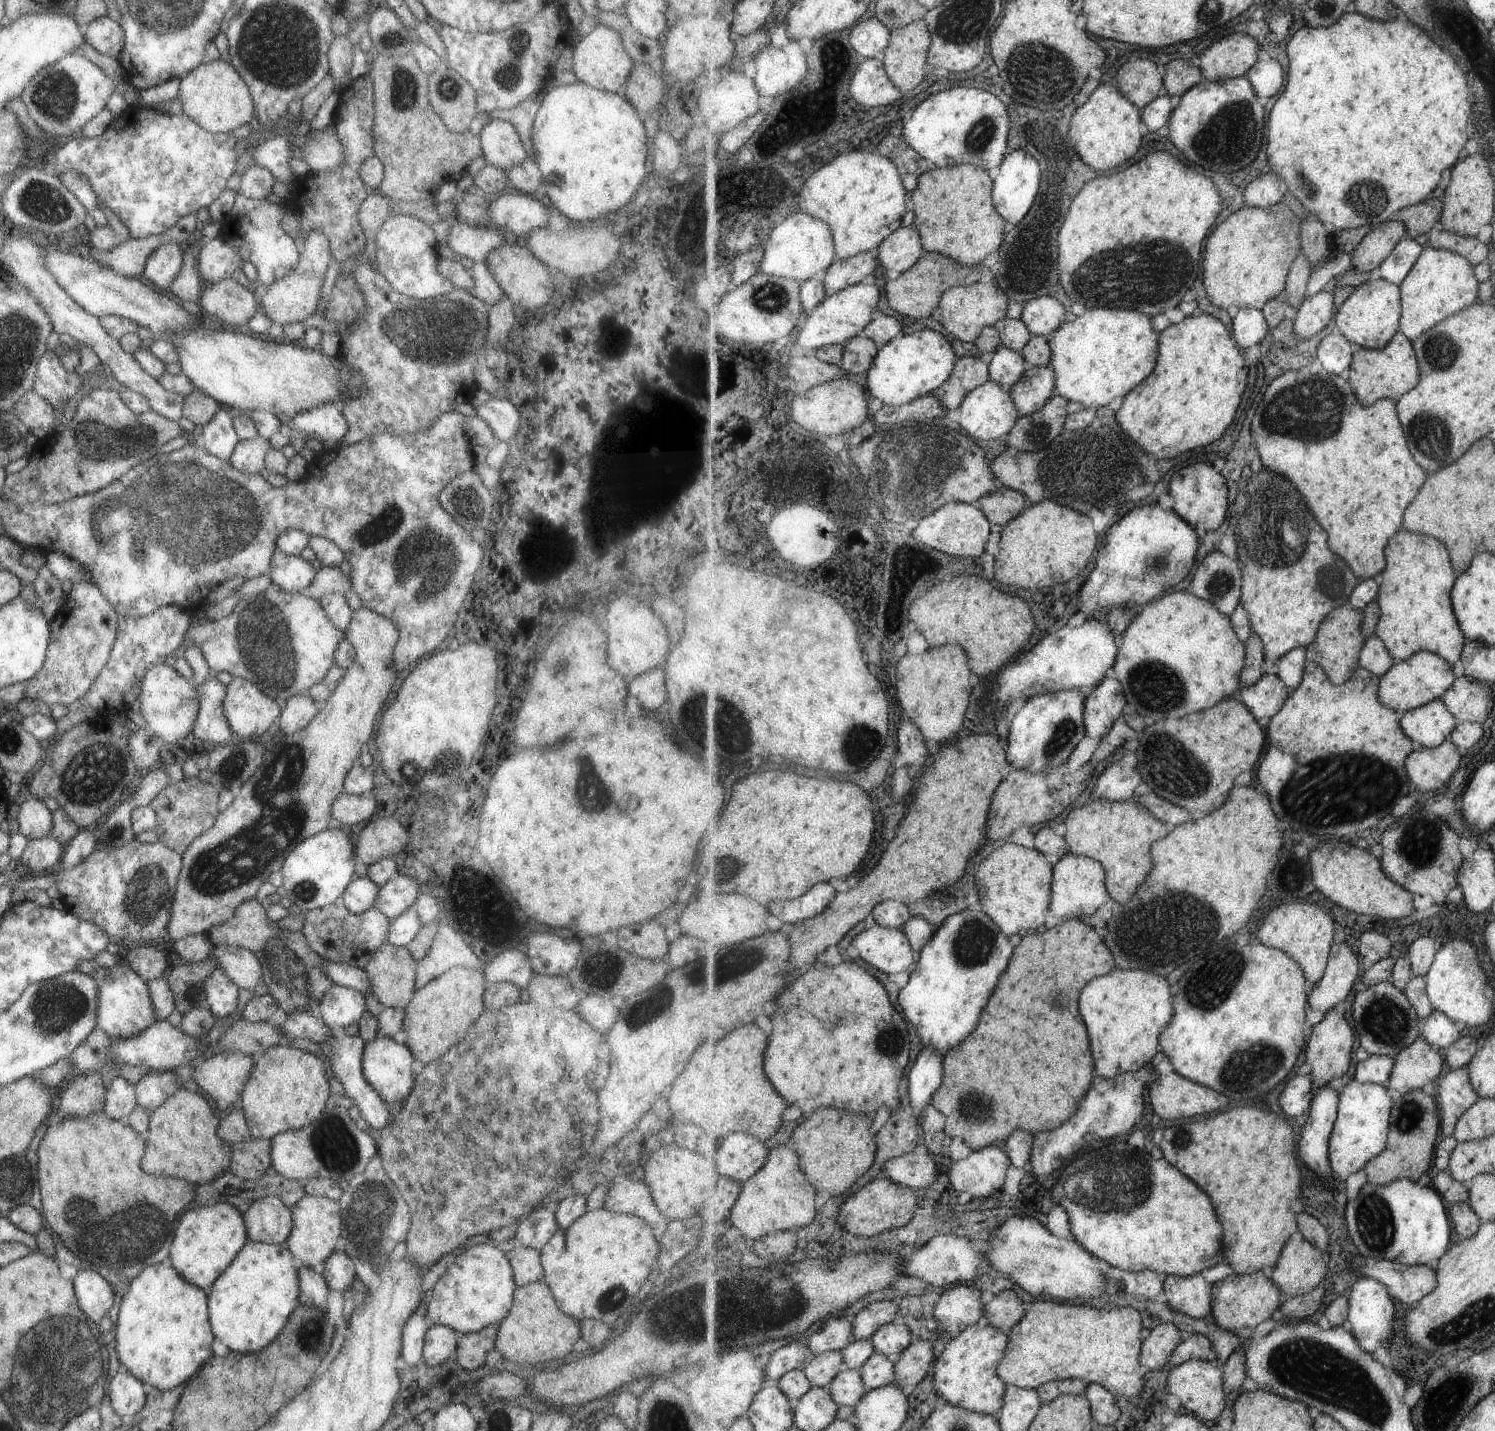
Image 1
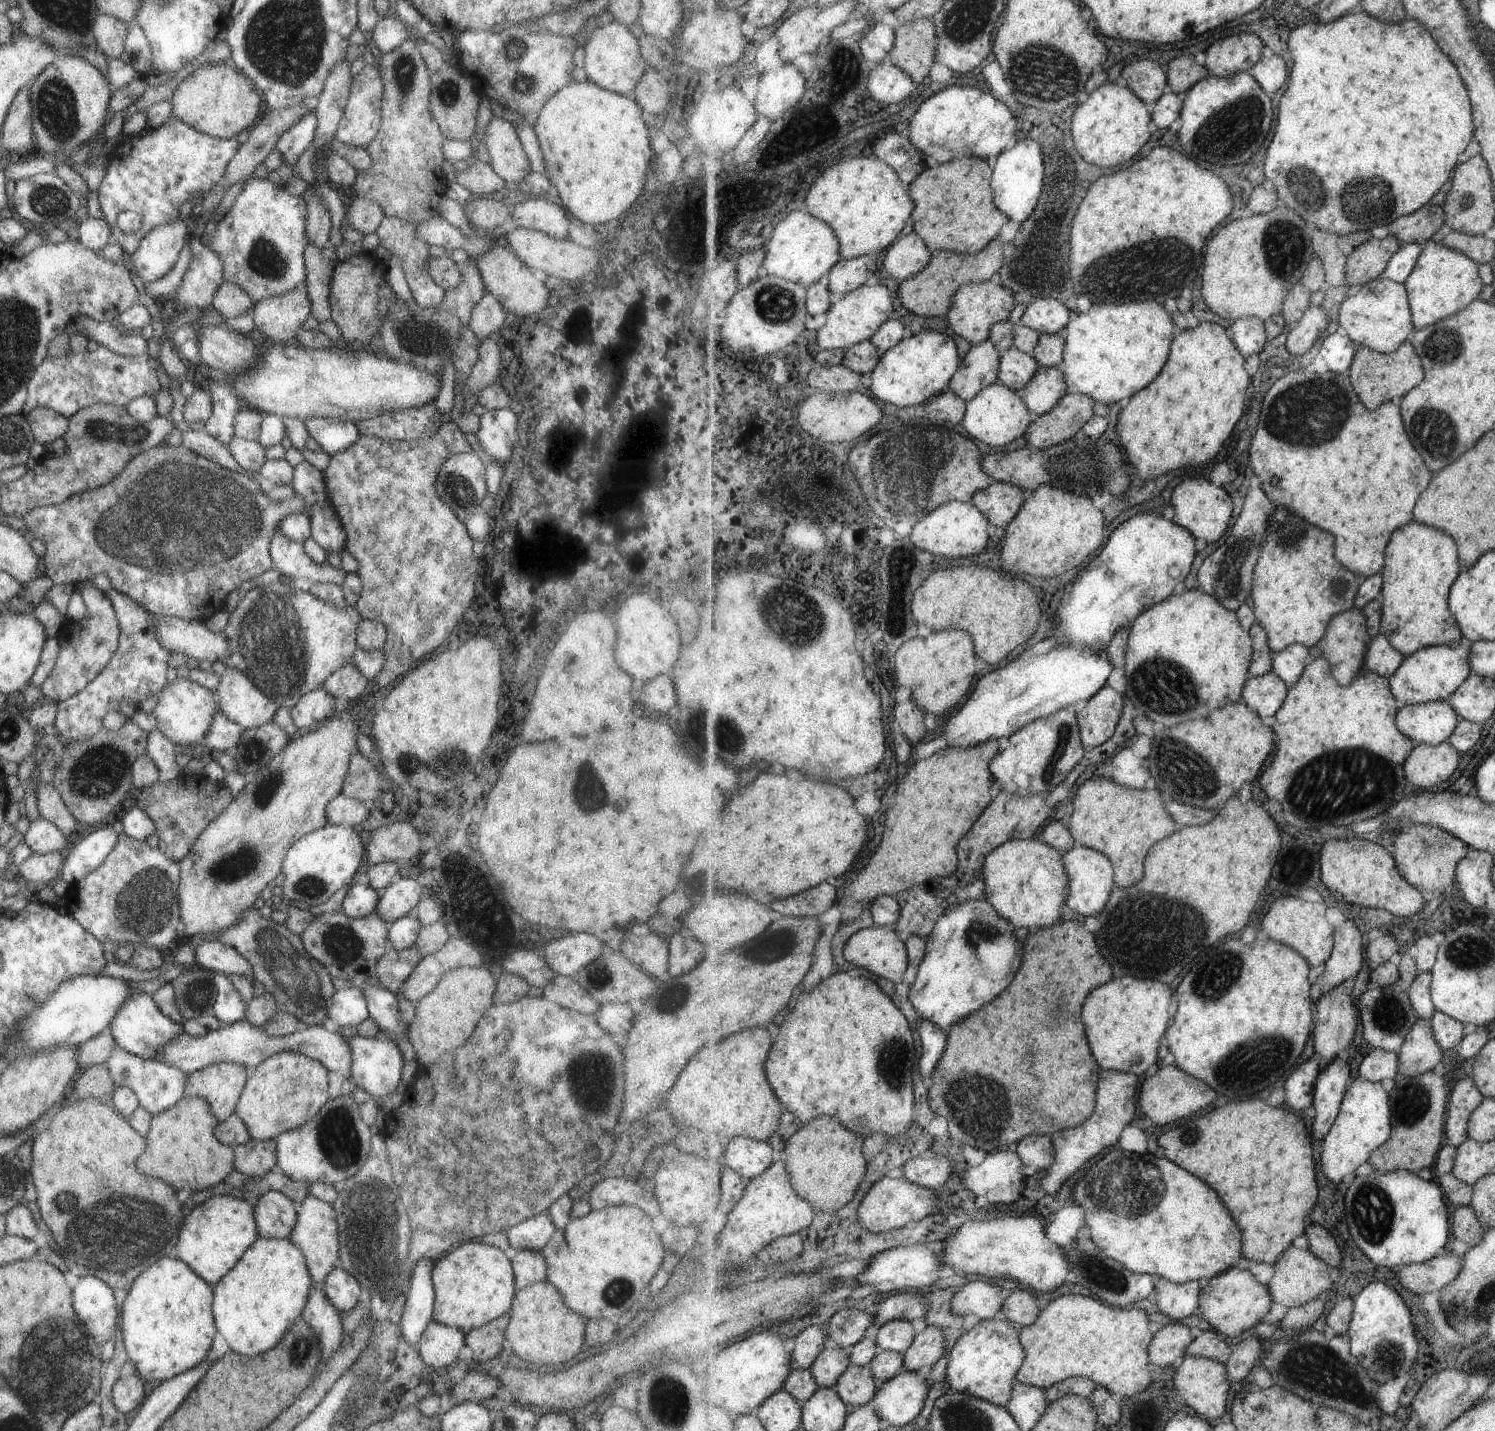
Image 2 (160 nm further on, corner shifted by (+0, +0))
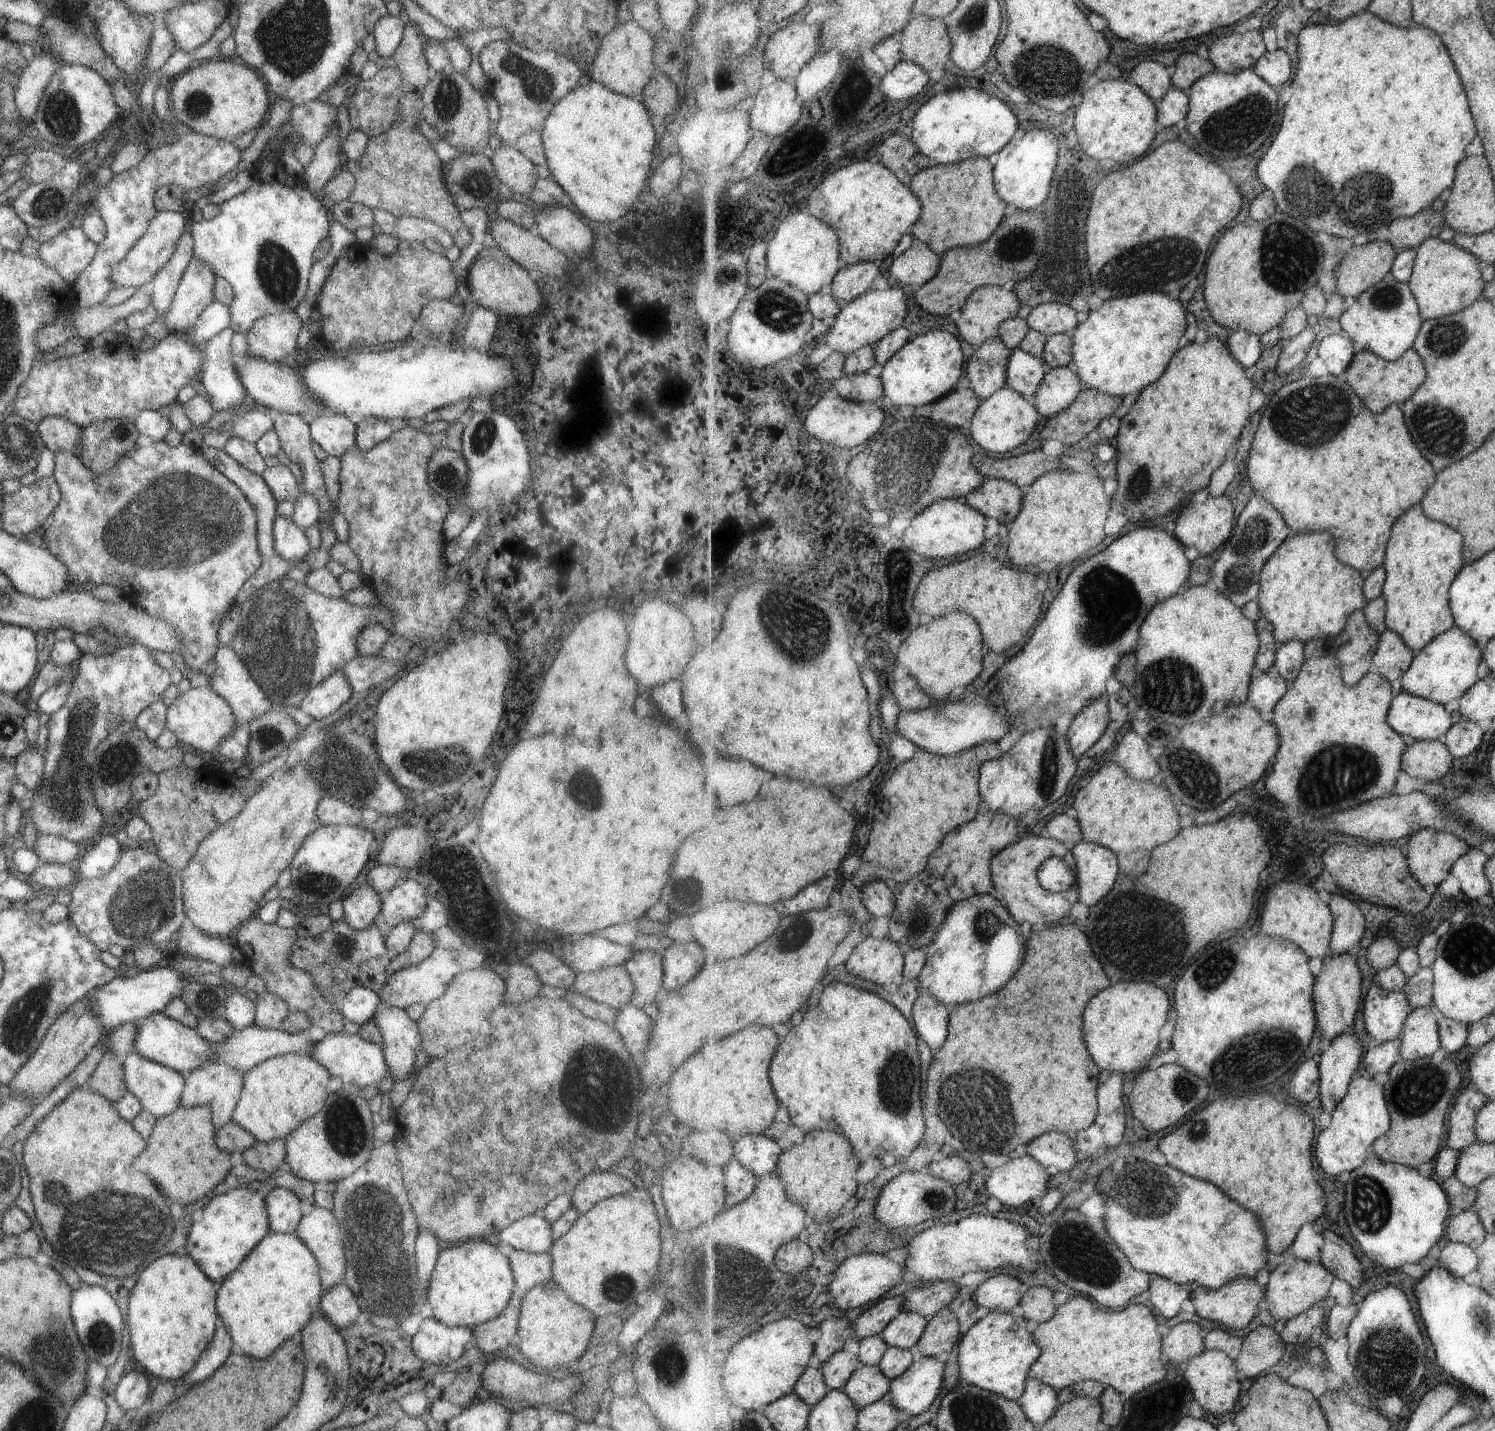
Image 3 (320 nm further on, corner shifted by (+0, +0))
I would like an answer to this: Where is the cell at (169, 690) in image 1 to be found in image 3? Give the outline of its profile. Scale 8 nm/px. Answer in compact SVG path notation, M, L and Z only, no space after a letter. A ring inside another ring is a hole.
M208 685L189 688L179 693L175 700L166 707L165 729L173 732L176 740L187 744L194 751L201 750L211 757L214 748L230 733L236 725L235 717L220 696L217 696Z

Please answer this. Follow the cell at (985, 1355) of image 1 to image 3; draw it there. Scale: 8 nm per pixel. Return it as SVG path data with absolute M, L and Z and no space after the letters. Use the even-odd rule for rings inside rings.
M991 1311L972 1325L958 1346L963 1384L975 1385L1014 1401L1023 1396L1031 1367L1042 1355L1042 1348L1034 1337L1033 1324L1016 1312Z

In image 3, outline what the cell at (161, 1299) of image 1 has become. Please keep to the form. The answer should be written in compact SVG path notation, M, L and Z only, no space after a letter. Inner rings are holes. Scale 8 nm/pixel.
M178 1252L163 1255L151 1261L140 1273L131 1289L127 1301L127 1318L124 1318L129 1330L129 1346L132 1352L132 1366L145 1375L160 1378L162 1382L181 1378L199 1358L207 1343L211 1340L218 1316L214 1307L216 1283L208 1279L189 1255Z

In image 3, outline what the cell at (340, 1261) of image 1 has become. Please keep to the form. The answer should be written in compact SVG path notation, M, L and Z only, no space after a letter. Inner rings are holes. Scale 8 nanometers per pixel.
M343 1282L324 1291L318 1303L320 1313L337 1330L355 1323L355 1318L360 1312L354 1294Z

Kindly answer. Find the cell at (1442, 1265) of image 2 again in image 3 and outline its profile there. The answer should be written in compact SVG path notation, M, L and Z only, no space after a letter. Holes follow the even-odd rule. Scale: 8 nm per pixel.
M1449 1241L1437 1254L1437 1264L1452 1272L1453 1276L1463 1277L1477 1270L1477 1254L1475 1249L1467 1246L1465 1243L1454 1243Z

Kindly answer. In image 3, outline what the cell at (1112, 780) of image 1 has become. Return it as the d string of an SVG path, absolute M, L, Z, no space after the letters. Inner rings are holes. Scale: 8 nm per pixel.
M1133 730L1127 731L1118 742L1114 760L1132 777L1149 780L1159 772L1159 764L1151 756L1149 746L1144 736Z

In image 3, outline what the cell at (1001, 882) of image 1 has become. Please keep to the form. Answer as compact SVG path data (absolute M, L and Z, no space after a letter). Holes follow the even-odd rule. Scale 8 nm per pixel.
M1067 814L1055 815L1048 822L1044 833L1019 839L995 855L992 860L994 895L1020 924L1029 922L1030 924L1044 924L1047 927L1058 924L1061 918L1069 916L1071 906L1073 906L1069 898L1063 894L1053 894L1053 891L1043 888L1038 872L1043 862L1051 857L1062 858L1075 871L1077 861L1072 848L1083 840L1085 840L1084 834L1077 818L1071 818Z

